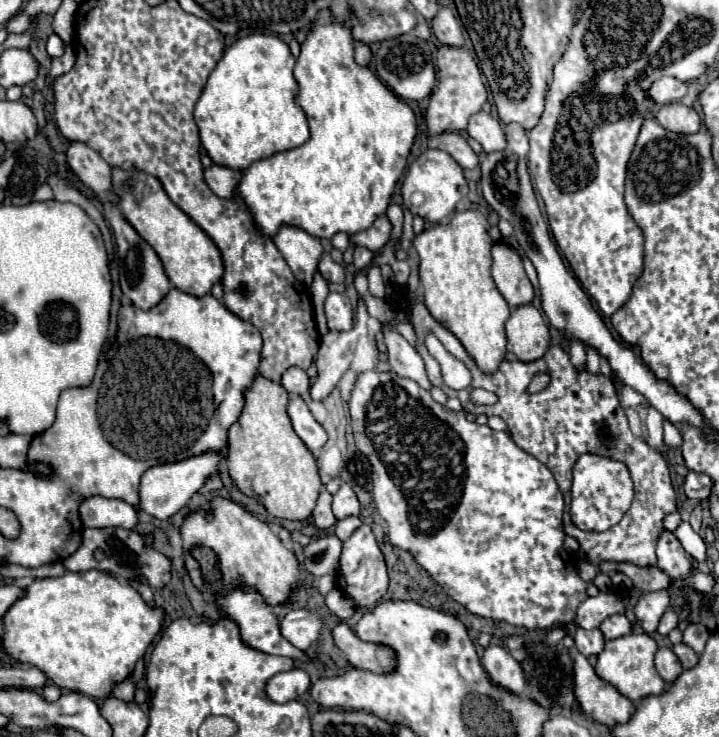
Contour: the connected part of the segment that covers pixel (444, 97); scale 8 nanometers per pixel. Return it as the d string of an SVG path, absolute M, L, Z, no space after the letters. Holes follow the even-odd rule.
M440 46L436 52L436 88L430 94L430 104L426 108L426 126L432 136L442 132L460 132L466 130L468 118L482 110L482 104L488 98L488 90L482 82L476 60L466 48ZM440 66L440 70L438 70Z

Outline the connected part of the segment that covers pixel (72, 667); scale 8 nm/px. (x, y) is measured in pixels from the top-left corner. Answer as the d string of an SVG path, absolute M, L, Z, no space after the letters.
M98 570L66 572L58 578L34 580L24 588L22 598L18 598L2 618L2 648L10 658L30 662L44 670L58 688L74 690L92 698L108 698L112 688L132 674L136 660L144 656L146 648L160 632L162 618L164 612L160 608L146 606L142 596L118 578Z

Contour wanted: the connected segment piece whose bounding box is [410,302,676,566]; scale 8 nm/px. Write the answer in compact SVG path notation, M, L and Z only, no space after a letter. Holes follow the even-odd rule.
M418 302L416 306L410 308L410 322L416 330L418 336L418 352L426 362L426 374L432 382L432 386L442 388L448 396L456 396L462 402L464 412L472 412L472 414L486 414L486 416L500 416L510 434L512 440L516 442L518 448L522 448L524 452L532 454L536 460L540 460L544 466L550 468L550 472L554 474L560 492L566 498L566 510L564 510L564 530L568 536L576 538L580 548L586 552L588 560L592 564L600 564L604 560L612 560L612 562L630 562L636 566L654 566L656 564L656 540L660 536L660 532L664 530L662 526L662 518L668 512L676 510L676 494L674 494L674 486L670 480L670 472L668 472L668 464L662 458L662 454L654 452L652 448L648 448L646 442L642 442L640 438L636 438L630 432L628 426L628 418L620 406L618 394L616 394L616 386L612 382L612 378L606 378L602 374L592 376L588 370L584 372L576 372L576 368L570 362L570 354L566 352L566 348L562 346L550 346L548 352L534 362L508 362L504 360L500 364L500 368L494 374L482 374L472 358L466 354L464 346L456 340L456 336L452 332L448 332L442 324L438 324L430 312L426 310L426 306L422 302ZM426 334L434 334L444 348L456 356L458 360L462 360L468 370L472 372L472 384L464 390L452 390L444 384L442 374L440 374L440 364L436 362L434 356L430 356L424 340ZM536 372L548 372L550 374L550 384L548 388L544 388L538 394L528 394L526 388L532 380L532 374ZM472 388L484 388L484 390L492 390L498 396L498 402L494 406L474 406L470 404L470 390ZM588 448L606 448L606 456L620 460L628 466L630 476L634 480L634 502L630 506L630 510L624 514L624 518L614 526L614 530L606 530L606 532L584 532L580 528L576 528L570 520L568 514L568 498L570 498L570 486L572 486L572 466L576 462L576 458L584 452L588 452Z

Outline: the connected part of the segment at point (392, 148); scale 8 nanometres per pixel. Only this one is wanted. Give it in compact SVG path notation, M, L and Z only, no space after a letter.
M328 10L320 12L312 32L302 44L294 78L300 88L296 102L308 116L310 140L298 148L250 164L236 186L236 198L248 206L256 228L268 238L276 236L282 226L302 228L316 238L332 238L336 232L354 234L366 230L386 212L390 196L404 172L416 136L416 116L412 108L394 96L394 92L388 90L368 68L354 62L350 28L336 24Z

